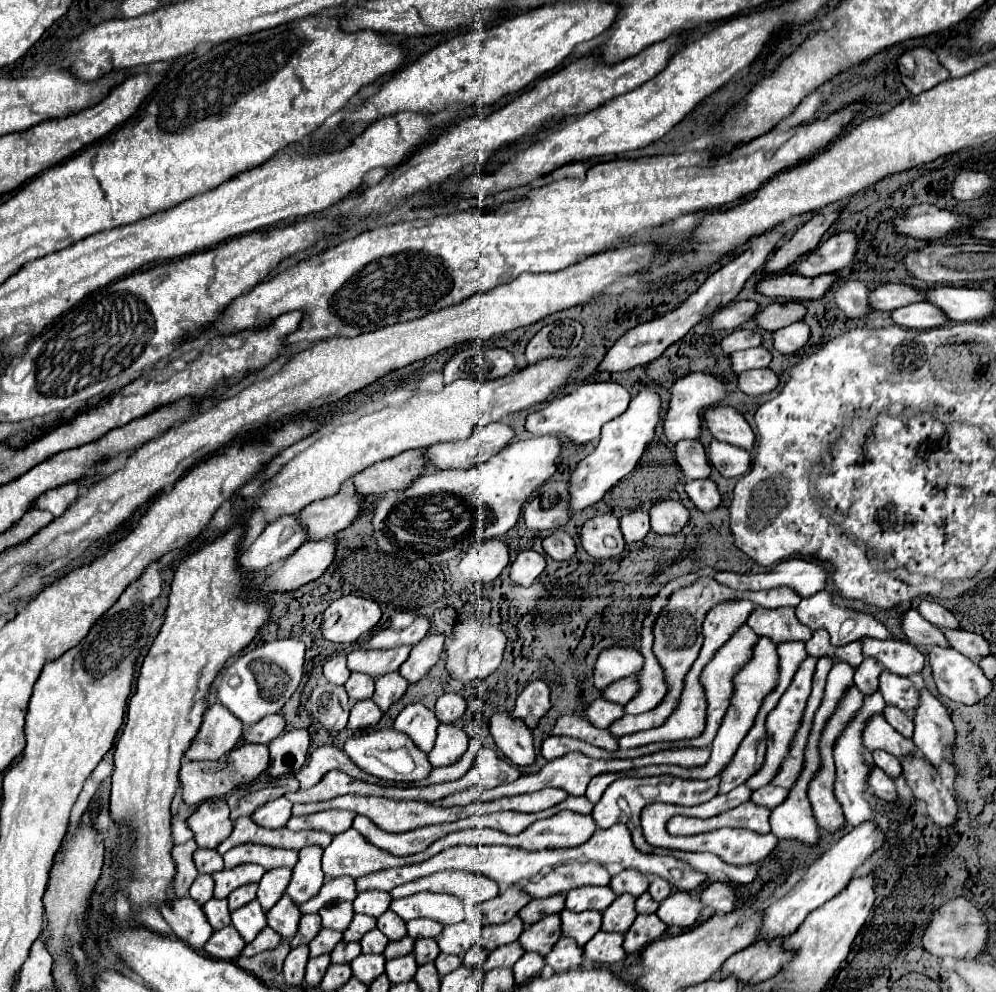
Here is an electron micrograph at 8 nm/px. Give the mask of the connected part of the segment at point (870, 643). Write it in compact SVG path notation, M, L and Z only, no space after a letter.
M867 637L863 639L863 655L875 657L879 663L883 663L887 671L897 673L901 677L909 677L921 671L925 665L923 653L915 645L899 639L881 641L881 639Z

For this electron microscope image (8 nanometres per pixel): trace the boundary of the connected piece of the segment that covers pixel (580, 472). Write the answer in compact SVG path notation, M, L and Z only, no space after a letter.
M643 385L639 389L639 393L631 399L627 411L623 415L619 415L617 419L609 421L607 425L603 425L599 445L573 471L573 475L569 479L573 513L597 503L619 479L623 479L627 473L633 471L633 467L641 459L645 447L653 441L655 427L659 421L661 421L661 397L659 397L659 393L653 391L651 385Z

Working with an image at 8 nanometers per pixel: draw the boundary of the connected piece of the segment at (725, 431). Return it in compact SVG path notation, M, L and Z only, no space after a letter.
M713 407L705 411L709 431L717 441L731 443L745 451L751 451L755 445L755 433L739 411L733 407Z

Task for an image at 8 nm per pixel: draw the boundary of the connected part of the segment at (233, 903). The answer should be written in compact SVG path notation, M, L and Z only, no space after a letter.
M253 883L235 889L235 891L227 897L227 901L229 901L229 911L235 911L235 909L247 905L249 901L253 901L253 899L255 899L255 891L257 891L257 885L253 885Z

